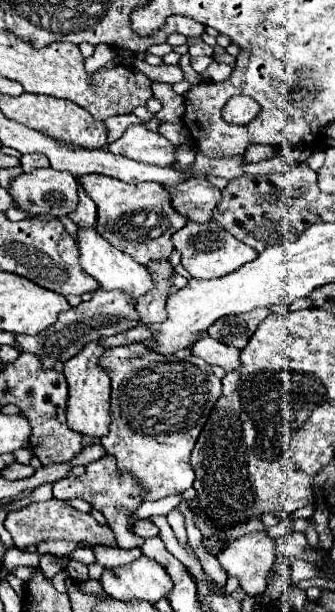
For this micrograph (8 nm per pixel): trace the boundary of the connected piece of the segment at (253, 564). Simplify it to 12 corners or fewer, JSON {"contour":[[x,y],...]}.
{"contour":[[278,538],[232,540],[218,560],[248,596],[266,590]]}

